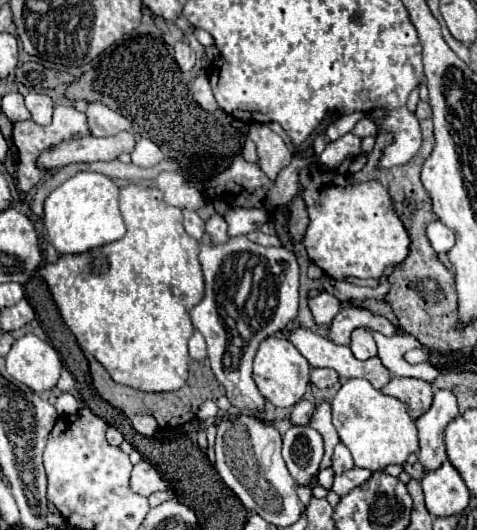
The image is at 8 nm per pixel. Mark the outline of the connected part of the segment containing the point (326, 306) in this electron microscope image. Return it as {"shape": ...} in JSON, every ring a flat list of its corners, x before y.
{"shape":[[321,292,313,298,309,298,309,308,315,316,315,322,319,328,325,328,325,330,331,326,331,320,337,316,339,306,341,306,341,302,329,292]]}

